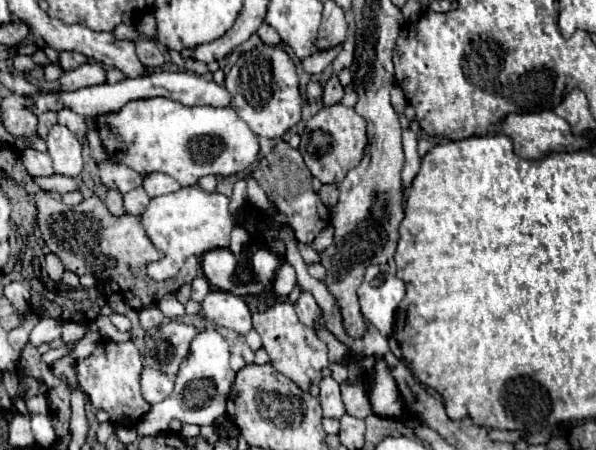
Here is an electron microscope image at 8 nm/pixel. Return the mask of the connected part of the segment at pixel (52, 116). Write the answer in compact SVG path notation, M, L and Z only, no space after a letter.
M44 112L44 114L40 114L40 118L38 118L38 136L44 140L46 138L46 134L48 134L48 128L52 126L52 124L56 124L56 112Z

